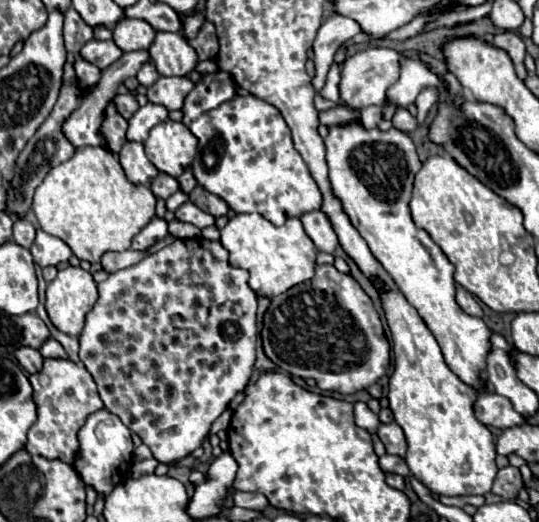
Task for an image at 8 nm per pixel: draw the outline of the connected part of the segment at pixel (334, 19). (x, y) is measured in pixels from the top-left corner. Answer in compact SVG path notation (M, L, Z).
M329 16L319 32L317 32L317 38L313 42L313 52L315 52L315 78L313 78L313 84L315 84L315 90L321 90L325 86L325 78L327 78L327 72L329 72L329 66L333 64L333 58L335 58L335 52L337 48L347 42L349 38L353 38L361 30L359 24L350 18L345 16Z

